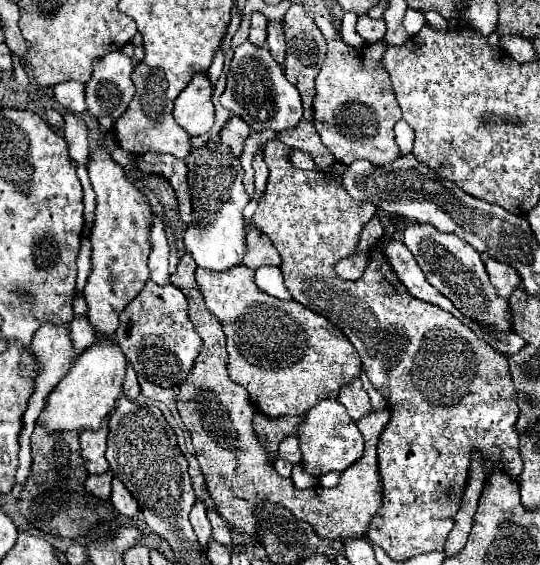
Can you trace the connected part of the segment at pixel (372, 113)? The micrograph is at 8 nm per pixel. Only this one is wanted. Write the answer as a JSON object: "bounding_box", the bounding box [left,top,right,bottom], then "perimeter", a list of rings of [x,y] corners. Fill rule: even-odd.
{"bounding_box":[312,16,402,164],"perimeter":[[[314,16],[314,22],[318,24],[320,32],[326,38],[328,52],[326,60],[316,76],[316,96],[312,102],[314,108],[314,126],[316,132],[320,134],[324,146],[334,154],[336,162],[350,164],[354,160],[368,160],[372,164],[388,164],[398,158],[398,146],[394,142],[394,124],[402,118],[400,106],[394,98],[394,90],[390,86],[390,78],[382,66],[382,54],[386,52],[386,42],[374,42],[374,44],[364,44],[362,48],[354,48],[346,44],[340,36],[340,30],[332,22],[332,18],[324,16]]]}

